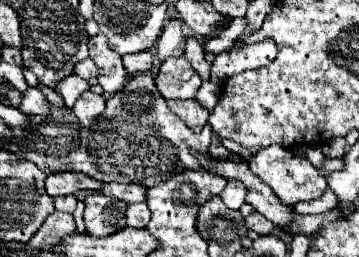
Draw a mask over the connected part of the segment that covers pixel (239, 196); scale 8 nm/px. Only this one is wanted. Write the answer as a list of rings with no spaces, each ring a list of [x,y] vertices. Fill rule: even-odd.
[[[229,181],[227,187],[221,191],[223,203],[231,209],[239,209],[245,203],[245,197],[247,197],[247,189],[239,181]]]

